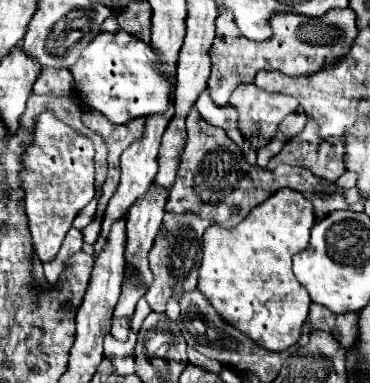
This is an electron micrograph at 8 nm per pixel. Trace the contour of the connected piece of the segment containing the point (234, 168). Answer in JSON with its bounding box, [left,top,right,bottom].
[165,107,349,227]

